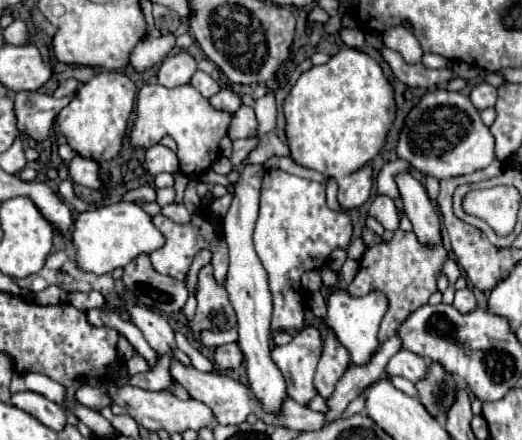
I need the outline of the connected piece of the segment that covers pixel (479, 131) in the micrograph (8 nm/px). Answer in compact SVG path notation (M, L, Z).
M451 91L425 93L419 105L411 109L397 143L397 155L409 161L419 173L437 179L475 173L497 159L495 137L481 121L479 111L471 105L467 95Z

